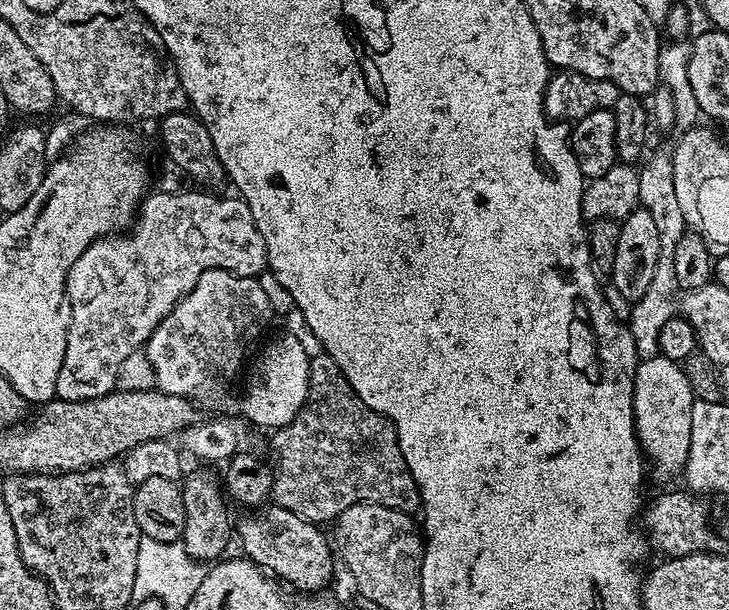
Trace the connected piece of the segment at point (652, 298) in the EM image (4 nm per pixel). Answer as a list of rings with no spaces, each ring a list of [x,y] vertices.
[[[669,151],[654,153],[646,169],[642,168],[639,171],[639,200],[639,205],[645,208],[654,218],[654,222],[657,223],[659,256],[658,263],[654,268],[653,281],[650,282],[646,294],[631,305],[632,310],[630,316],[626,318],[626,323],[631,337],[634,338],[637,359],[649,360],[659,355],[657,350],[658,331],[662,330],[662,325],[668,318],[676,314],[674,300],[680,287],[675,277],[674,252],[678,242],[688,230],[674,189],[673,162]]]

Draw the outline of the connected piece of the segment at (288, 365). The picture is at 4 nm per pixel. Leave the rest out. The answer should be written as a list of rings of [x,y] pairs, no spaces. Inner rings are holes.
[[[289,334],[281,335],[268,345],[265,343],[259,349],[260,357],[258,352],[251,361],[252,373],[248,376],[248,389],[244,392],[243,419],[249,425],[257,424],[258,427],[269,430],[285,428],[296,417],[298,410],[302,410],[308,397],[308,379],[312,369],[312,361],[298,338]]]

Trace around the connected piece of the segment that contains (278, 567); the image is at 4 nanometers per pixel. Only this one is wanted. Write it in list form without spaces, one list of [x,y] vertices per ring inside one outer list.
[[[268,506],[255,514],[248,514],[244,521],[238,524],[238,544],[244,547],[243,555],[265,572],[279,578],[285,585],[293,584],[304,592],[316,592],[328,584],[332,576],[332,548],[324,537],[325,529],[302,519],[298,514],[279,506]]]

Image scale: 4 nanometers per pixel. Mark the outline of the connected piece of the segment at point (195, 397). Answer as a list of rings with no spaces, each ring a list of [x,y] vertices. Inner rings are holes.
[[[222,270],[204,272],[196,285],[176,303],[174,310],[170,310],[166,318],[162,318],[148,340],[146,353],[156,375],[155,387],[168,396],[186,398],[200,406],[222,399],[227,394],[228,387],[235,382],[240,367],[249,363],[254,349],[261,343],[260,335],[263,334],[268,319],[273,319],[273,316],[270,301],[257,277],[236,276],[233,272]]]

